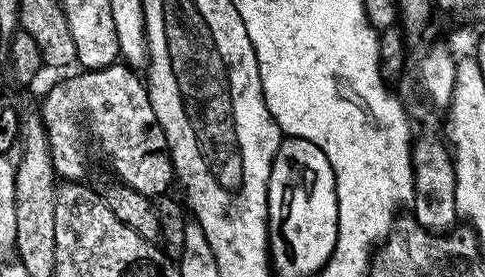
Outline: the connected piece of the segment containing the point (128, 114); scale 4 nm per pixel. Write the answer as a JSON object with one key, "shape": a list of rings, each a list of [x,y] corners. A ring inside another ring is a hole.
{"shape":[[[123,62],[114,63],[108,68],[80,70],[77,71],[77,73],[77,76],[68,76],[65,78],[65,80],[58,81],[57,84],[45,94],[44,101],[41,102],[40,108],[38,107],[38,115],[40,121],[42,122],[42,126],[46,130],[46,142],[50,146],[50,158],[52,159],[52,165],[54,166],[57,177],[59,177],[59,179],[64,182],[80,182],[85,179],[84,171],[86,171],[88,168],[88,148],[86,145],[84,145],[84,123],[88,123],[89,126],[92,127],[93,138],[100,140],[101,150],[104,151],[106,155],[108,155],[108,160],[110,163],[112,163],[113,170],[116,171],[118,175],[120,175],[117,176],[119,183],[130,186],[134,190],[141,192],[142,195],[149,198],[159,198],[165,195],[165,193],[169,191],[168,187],[170,187],[171,184],[174,184],[172,155],[168,149],[168,138],[162,130],[162,126],[158,122],[158,114],[154,114],[154,106],[148,97],[148,89],[146,87],[145,81],[141,79],[141,77],[139,80],[139,78],[136,77],[139,75],[137,75],[133,69],[129,68],[128,65]]]}

